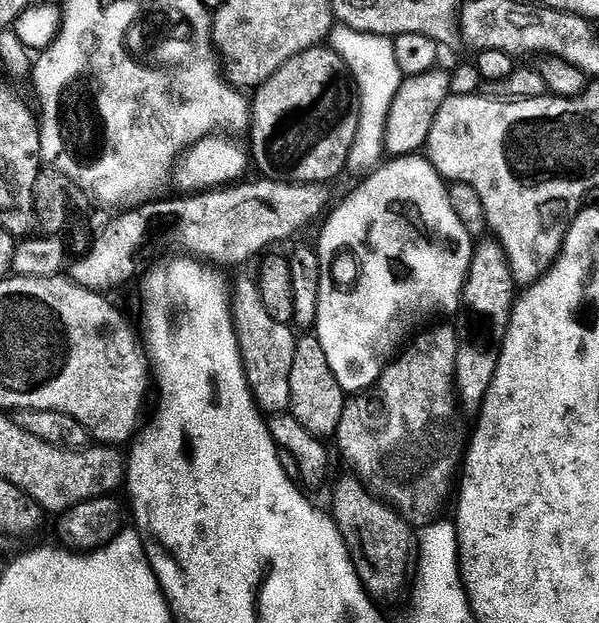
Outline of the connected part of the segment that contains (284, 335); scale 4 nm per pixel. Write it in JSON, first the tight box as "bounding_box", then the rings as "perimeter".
{"bounding_box":[230,275,297,414],"perimeter":[[[240,275],[230,287],[231,313],[235,340],[242,353],[246,379],[255,392],[255,401],[267,414],[285,412],[291,401],[292,364],[296,353],[297,334],[287,323],[276,321],[264,305],[259,282],[248,275]]]}

